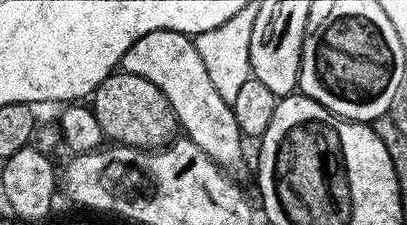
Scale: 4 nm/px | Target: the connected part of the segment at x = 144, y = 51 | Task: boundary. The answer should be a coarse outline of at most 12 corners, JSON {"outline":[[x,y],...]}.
{"outline":[[149,31],[121,69],[165,91],[186,140],[223,170],[243,132],[188,34]]}

